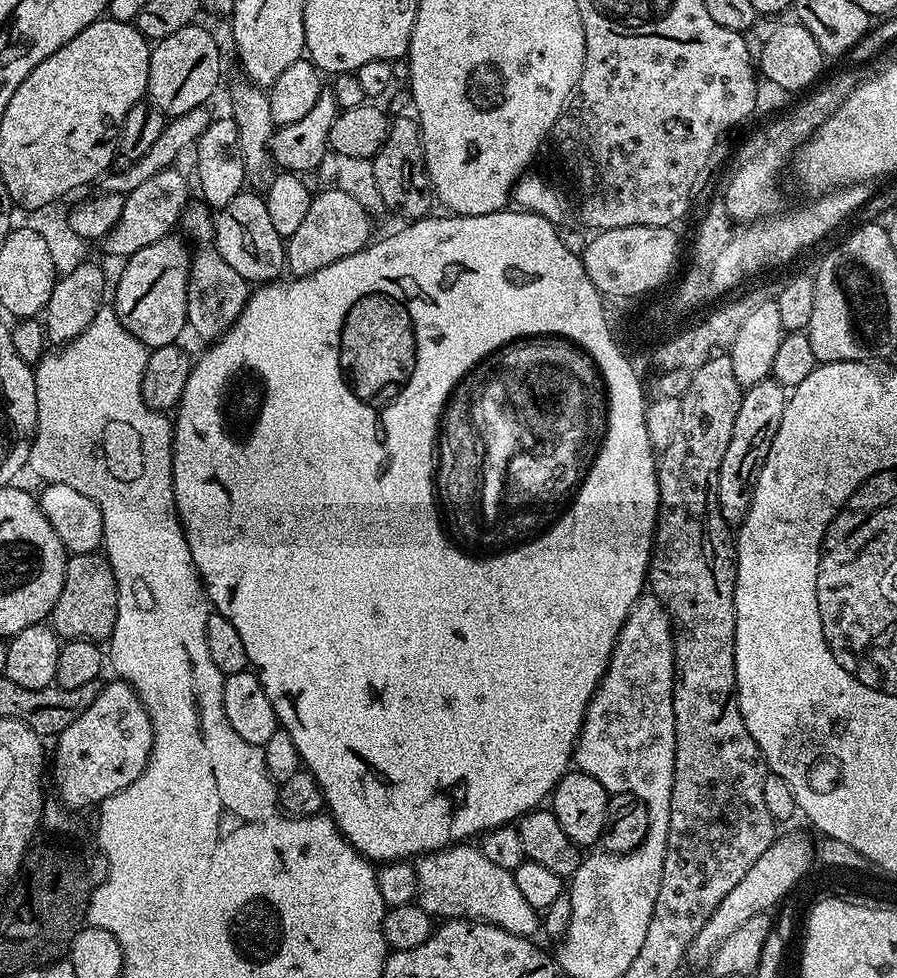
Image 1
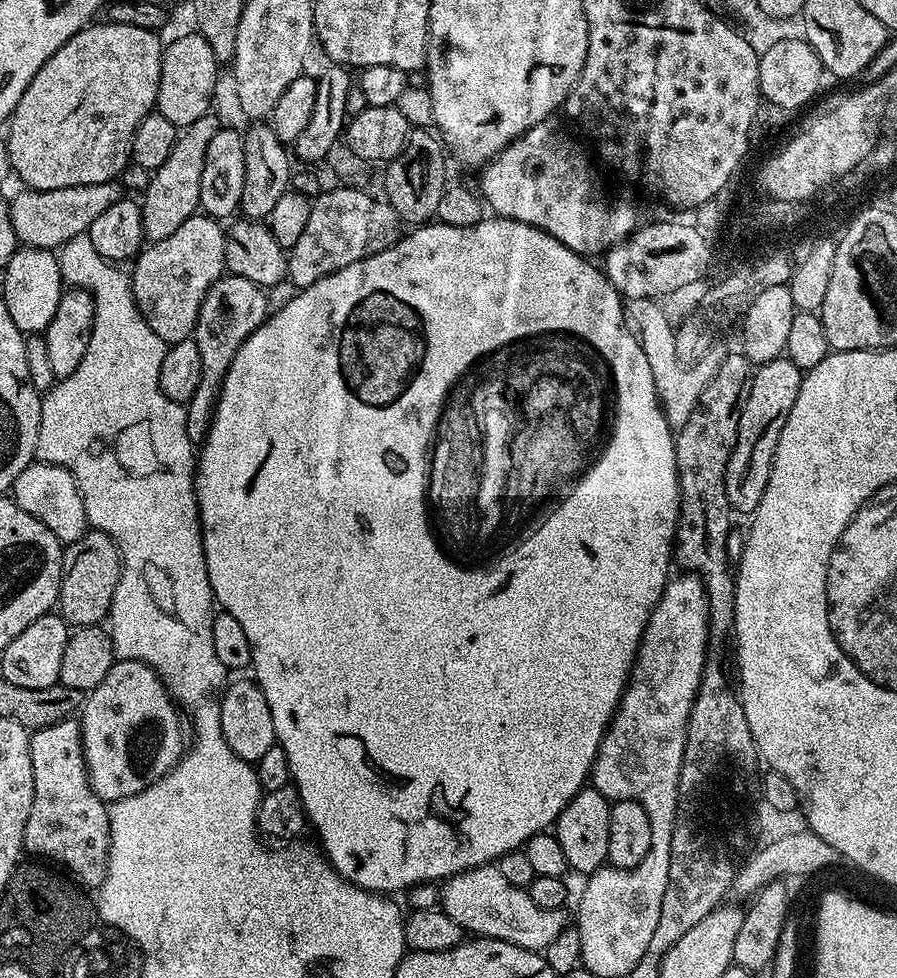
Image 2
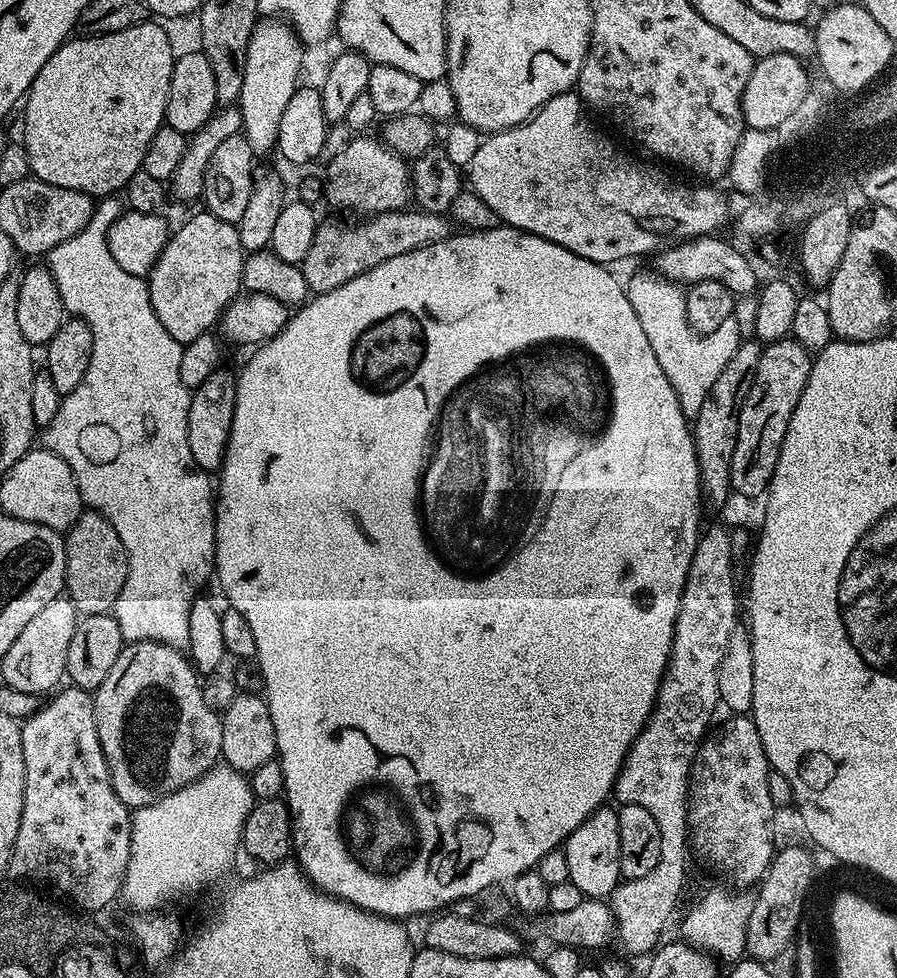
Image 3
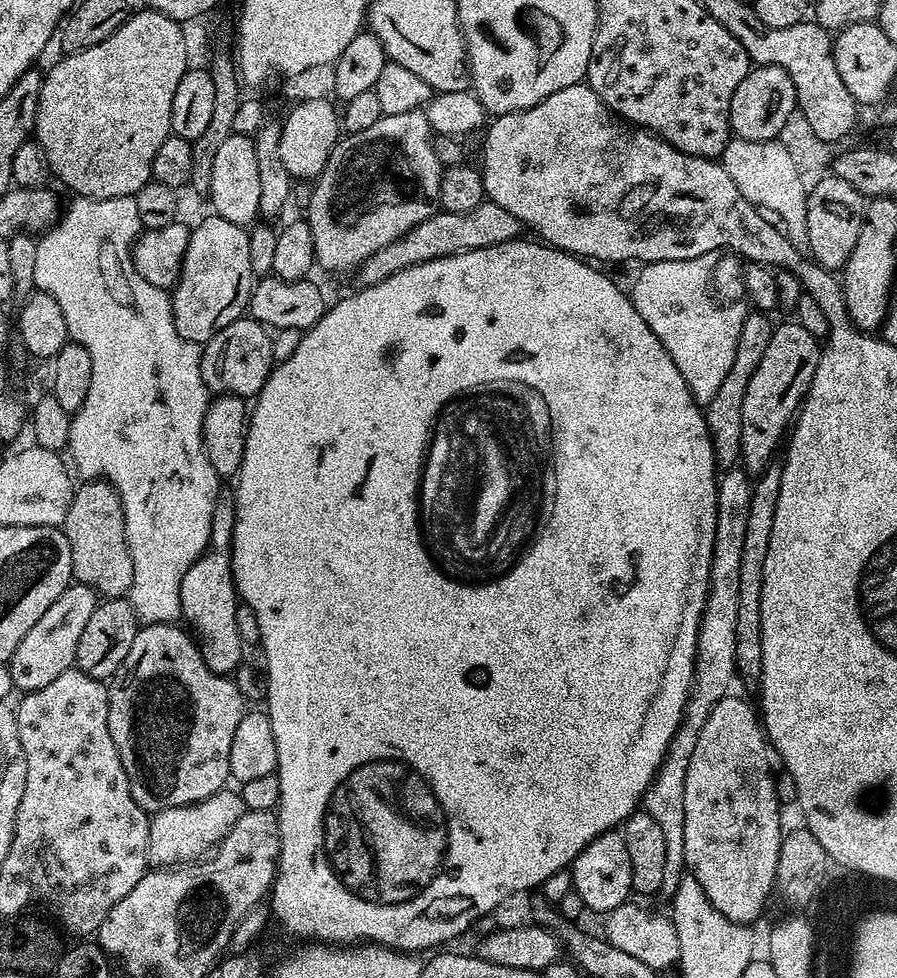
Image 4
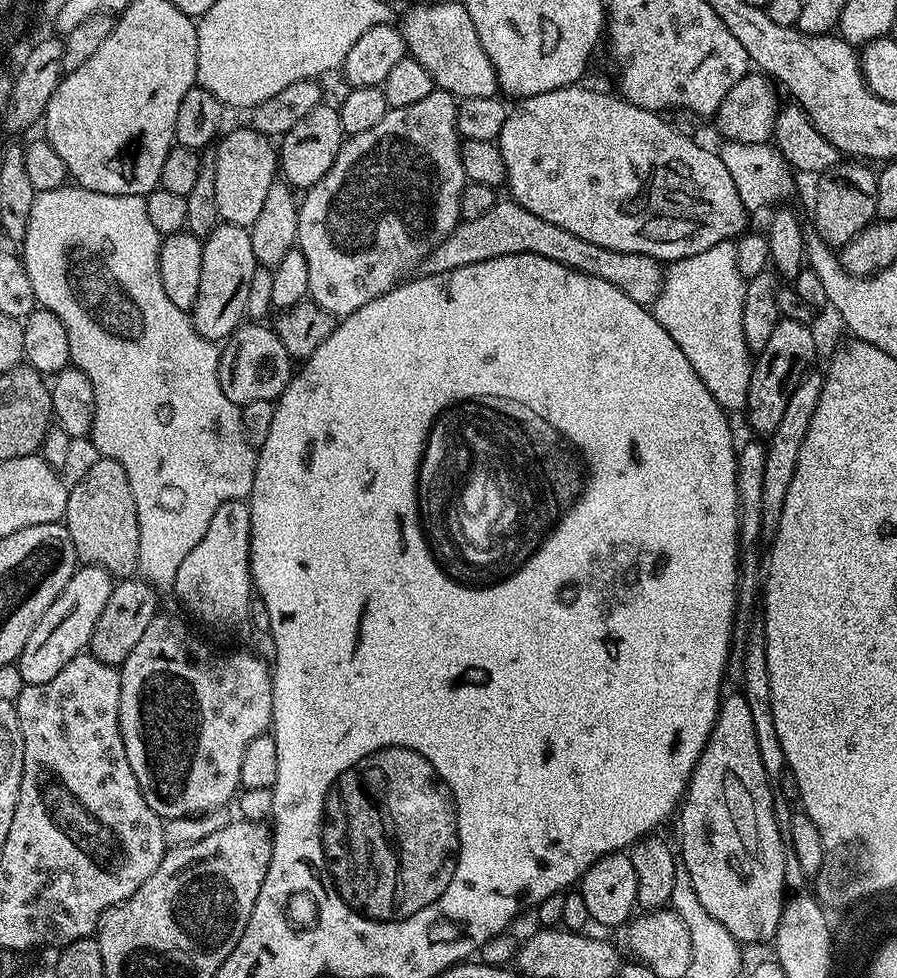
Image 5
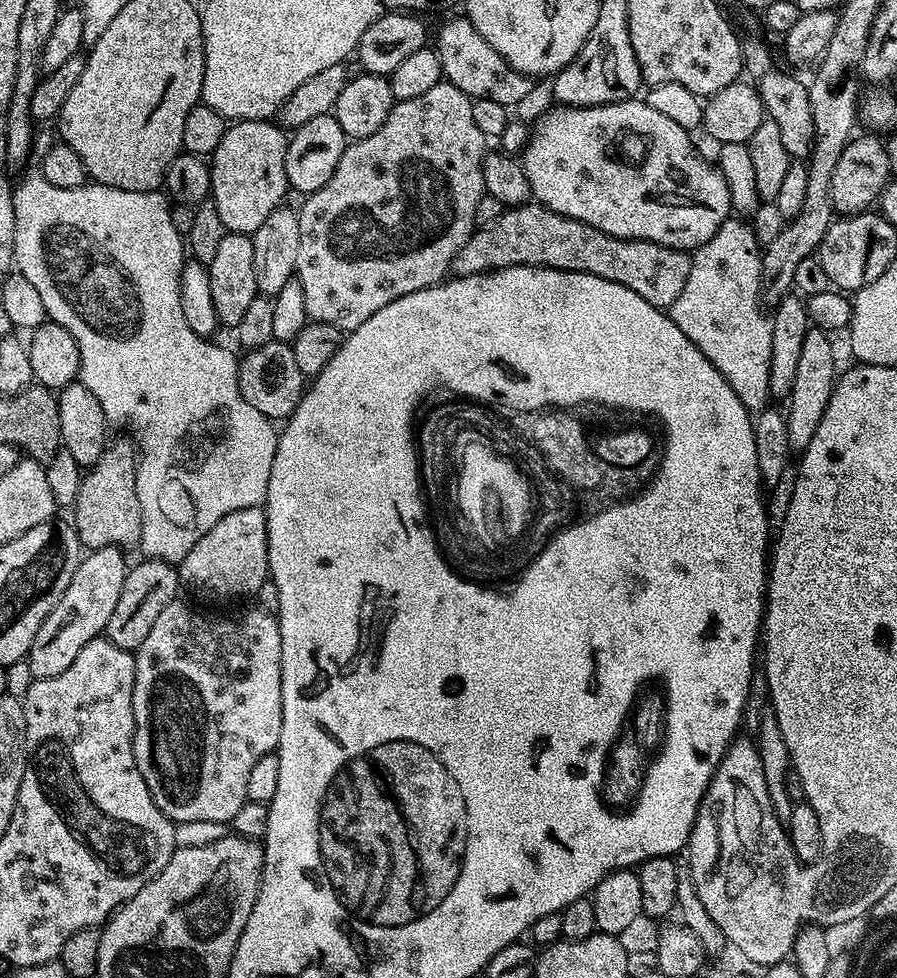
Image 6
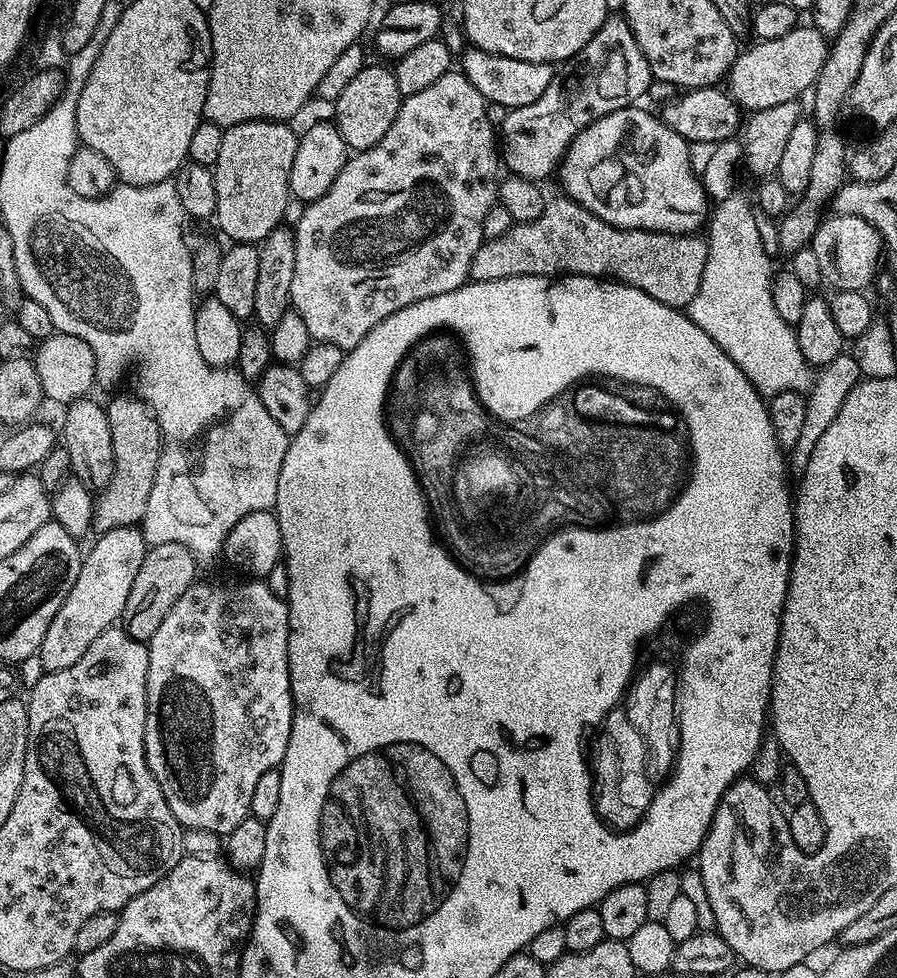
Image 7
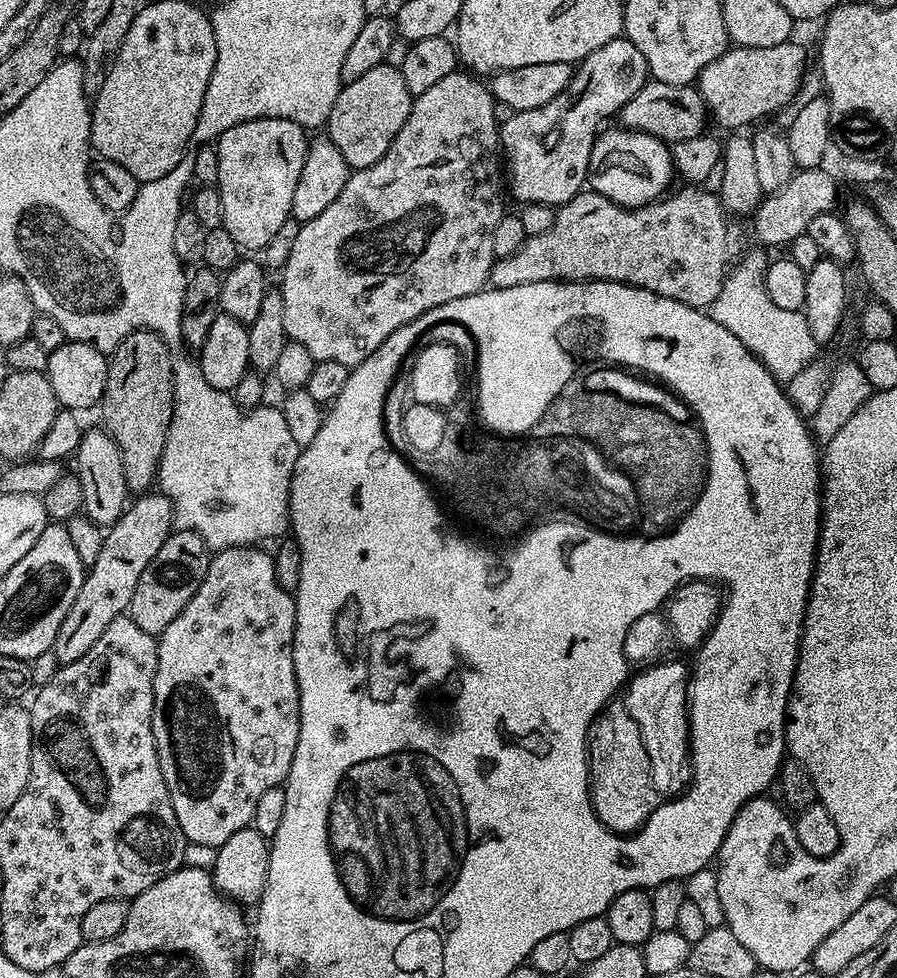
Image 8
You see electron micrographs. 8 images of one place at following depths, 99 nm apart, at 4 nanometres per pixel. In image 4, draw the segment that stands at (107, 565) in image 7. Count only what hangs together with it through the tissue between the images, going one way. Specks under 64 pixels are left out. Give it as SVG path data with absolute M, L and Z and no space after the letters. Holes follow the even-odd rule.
M73 582L60 595L58 602L54 602L54 606L50 606L50 610L46 610L34 626L30 626L30 634L18 642L18 650L14 650L10 661L12 677L21 693L37 692L42 690L42 686L50 686L58 674L75 665L78 637L90 614L94 614L97 603L98 597L93 588Z

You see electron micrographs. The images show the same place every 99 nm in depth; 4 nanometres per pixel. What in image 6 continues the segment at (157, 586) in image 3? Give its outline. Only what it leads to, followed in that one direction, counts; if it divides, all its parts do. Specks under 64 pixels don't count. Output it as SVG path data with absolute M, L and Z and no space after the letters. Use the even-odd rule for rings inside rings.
M33 172L28 175L20 184L16 184L12 193L12 201L14 202L14 214L16 215L16 259L15 267L18 269L19 275L25 276L33 286L38 286L38 294L42 298L42 306L46 306L48 311L48 320L53 324L62 326L66 330L70 330L70 334L74 334L74 342L78 342L78 354L80 355L80 375L79 383L86 386L86 390L90 390L90 394L94 394L94 398L98 398L98 402L102 405L102 414L106 414L109 425L125 424L132 433L131 439L134 441L138 449L138 459L136 461L136 485L138 486L138 502L142 506L142 514L144 515L144 525L142 526L142 538L140 539L139 551L145 552L145 557L154 560L165 560L167 564L179 565L180 561L186 558L186 554L193 549L194 544L208 530L213 529L217 525L220 518L226 517L231 511L239 508L249 508L252 505L263 505L266 498L266 486L270 482L270 466L274 466L274 450L278 439L277 429L274 427L273 421L264 416L258 410L254 410L254 406L250 406L250 402L246 402L246 398L242 398L242 390L238 386L238 356L235 356L228 348L223 348L220 344L212 344L211 339L194 334L190 330L190 326L186 326L186 314L182 314L182 302L180 301L180 282L181 270L184 269L186 263L186 244L183 235L173 224L171 213L171 203L165 193L158 190L153 191L126 191L118 190L116 187L106 186L105 184L91 183L84 185L83 188L75 188L74 190L59 189L58 186L52 186L50 182L39 172Z

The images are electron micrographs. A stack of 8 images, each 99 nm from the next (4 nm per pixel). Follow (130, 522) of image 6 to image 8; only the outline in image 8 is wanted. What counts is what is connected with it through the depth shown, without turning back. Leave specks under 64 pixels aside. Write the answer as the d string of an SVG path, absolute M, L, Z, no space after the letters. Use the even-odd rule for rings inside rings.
M132 332L120 341L117 348L111 349L108 356L108 373L106 374L106 390L98 405L98 413L104 421L104 431L114 438L118 450L122 454L122 466L126 470L128 491L132 494L144 494L149 491L157 479L157 469L163 456L164 443L170 430L173 410L173 375L172 357L168 352L169 345L157 332Z

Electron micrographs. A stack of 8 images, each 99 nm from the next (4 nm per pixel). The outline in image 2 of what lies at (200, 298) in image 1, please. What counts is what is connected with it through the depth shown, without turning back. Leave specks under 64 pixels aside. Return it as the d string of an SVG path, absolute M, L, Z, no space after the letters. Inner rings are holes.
M225 274L216 280L203 298L192 335L202 359L202 378L198 380L198 387L186 405L187 434L194 444L203 443L212 423L213 410L234 354L250 333L264 324L269 315L270 307L268 308L266 296L267 291L249 279Z

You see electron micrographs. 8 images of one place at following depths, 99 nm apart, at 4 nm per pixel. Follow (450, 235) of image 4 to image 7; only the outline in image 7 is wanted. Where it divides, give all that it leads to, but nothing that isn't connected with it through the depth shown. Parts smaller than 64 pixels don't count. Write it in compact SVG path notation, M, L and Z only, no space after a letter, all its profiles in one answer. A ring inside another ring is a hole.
M571 199L545 203L544 212L532 223L517 223L499 240L485 240L472 256L473 281L504 280L507 276L575 274L593 278L612 277L641 288L647 296L673 306L691 305L700 289L700 276L708 246L696 234L669 234L602 226L593 212Z

